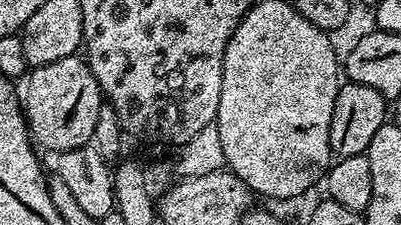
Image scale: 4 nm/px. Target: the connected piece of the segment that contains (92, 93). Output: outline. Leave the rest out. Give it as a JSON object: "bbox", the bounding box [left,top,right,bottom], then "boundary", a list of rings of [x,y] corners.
{"bbox":[24,55,104,154],"boundary":[[[81,55],[59,58],[48,66],[33,69],[25,77],[24,115],[26,127],[39,149],[47,148],[51,154],[85,148],[94,139],[96,122],[104,97],[89,64]]]}

